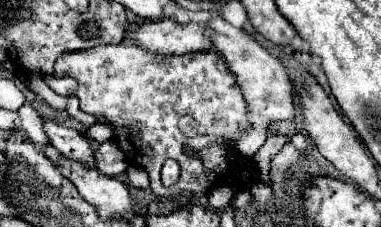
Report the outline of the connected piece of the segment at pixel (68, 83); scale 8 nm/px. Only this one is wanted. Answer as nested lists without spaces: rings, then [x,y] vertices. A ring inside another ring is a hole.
[[[47,77],[45,82],[53,91],[62,96],[67,96],[70,92],[75,93],[78,87],[77,81],[71,77]]]

